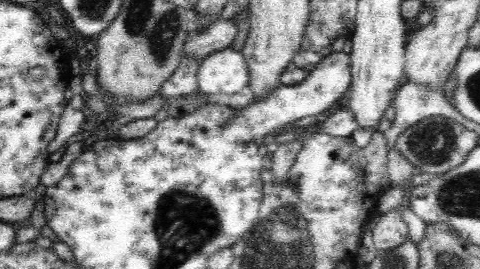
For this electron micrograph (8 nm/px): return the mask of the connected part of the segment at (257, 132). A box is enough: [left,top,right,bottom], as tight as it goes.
[221,52,351,146]

